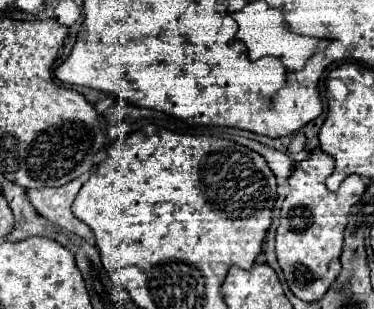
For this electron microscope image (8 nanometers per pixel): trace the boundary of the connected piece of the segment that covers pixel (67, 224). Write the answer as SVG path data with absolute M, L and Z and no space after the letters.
M76 178L64 186L58 188L40 188L40 190L28 190L28 200L32 202L32 206L48 220L52 220L54 224L58 224L64 230L70 230L74 234L78 234L80 238L88 240L92 236L92 230L88 224L84 224L82 220L78 220L72 210L70 204L76 198L80 186L84 184L82 178Z

